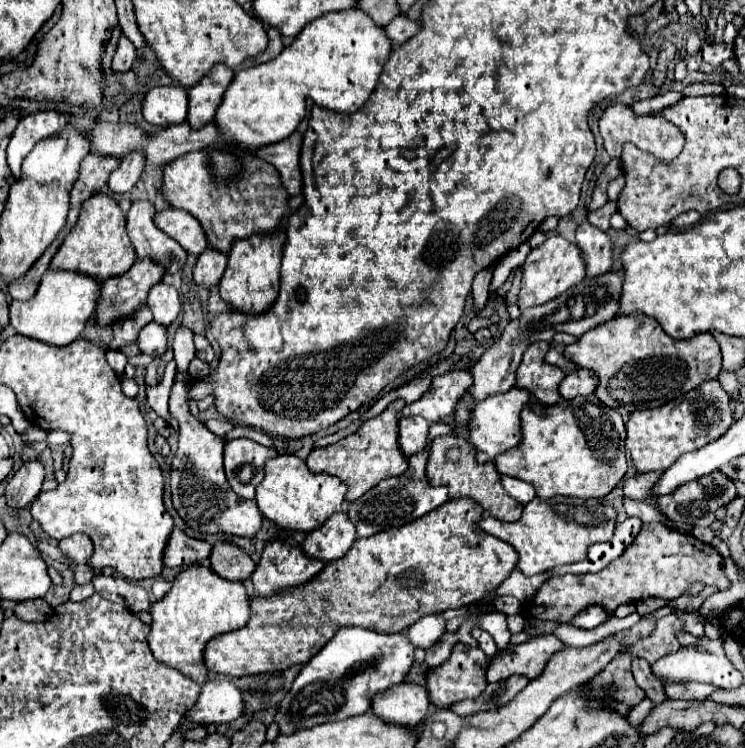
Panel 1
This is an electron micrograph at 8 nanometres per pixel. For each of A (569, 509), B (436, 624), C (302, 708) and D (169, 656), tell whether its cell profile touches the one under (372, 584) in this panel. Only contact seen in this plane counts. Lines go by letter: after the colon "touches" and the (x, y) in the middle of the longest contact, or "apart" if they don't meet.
A: touches (500, 539)
B: touches (420, 618)
C: touches (350, 625)
D: touches (224, 633)

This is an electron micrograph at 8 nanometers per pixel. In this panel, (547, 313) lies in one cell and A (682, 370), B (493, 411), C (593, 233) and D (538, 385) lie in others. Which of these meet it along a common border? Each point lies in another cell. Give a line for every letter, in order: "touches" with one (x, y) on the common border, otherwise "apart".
A: touches (598, 325)
B: touches (490, 396)
C: touches (596, 276)
D: touches (522, 357)

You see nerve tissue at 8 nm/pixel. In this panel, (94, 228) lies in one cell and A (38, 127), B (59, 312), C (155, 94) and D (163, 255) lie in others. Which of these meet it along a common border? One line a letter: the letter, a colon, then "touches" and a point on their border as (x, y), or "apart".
A: apart
B: touches (77, 272)
C: apart
D: touches (129, 239)

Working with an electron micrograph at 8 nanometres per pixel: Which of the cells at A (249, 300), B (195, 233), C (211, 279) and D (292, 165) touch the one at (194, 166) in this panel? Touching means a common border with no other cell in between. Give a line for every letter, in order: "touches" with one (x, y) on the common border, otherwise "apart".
A: touches (253, 235)
B: touches (196, 219)
C: touches (217, 250)
D: touches (275, 168)

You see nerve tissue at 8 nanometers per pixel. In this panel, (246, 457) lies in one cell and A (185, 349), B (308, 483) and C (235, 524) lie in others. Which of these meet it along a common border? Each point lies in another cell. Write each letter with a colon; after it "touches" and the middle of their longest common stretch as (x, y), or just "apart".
A: apart
B: touches (263, 474)
C: touches (226, 478)

